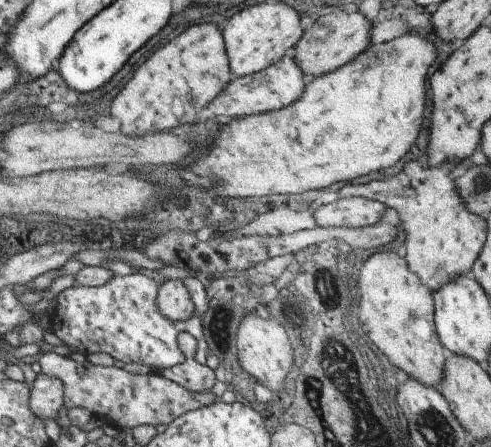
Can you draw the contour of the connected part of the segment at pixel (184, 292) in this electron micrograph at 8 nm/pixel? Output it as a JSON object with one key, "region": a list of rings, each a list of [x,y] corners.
{"region":[[[169,280],[163,283],[160,308],[167,317],[176,322],[184,322],[198,313],[196,301],[183,280]]]}

